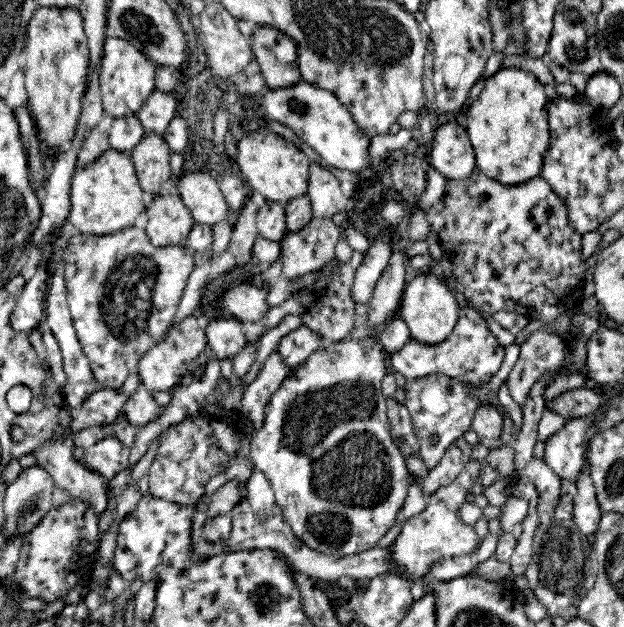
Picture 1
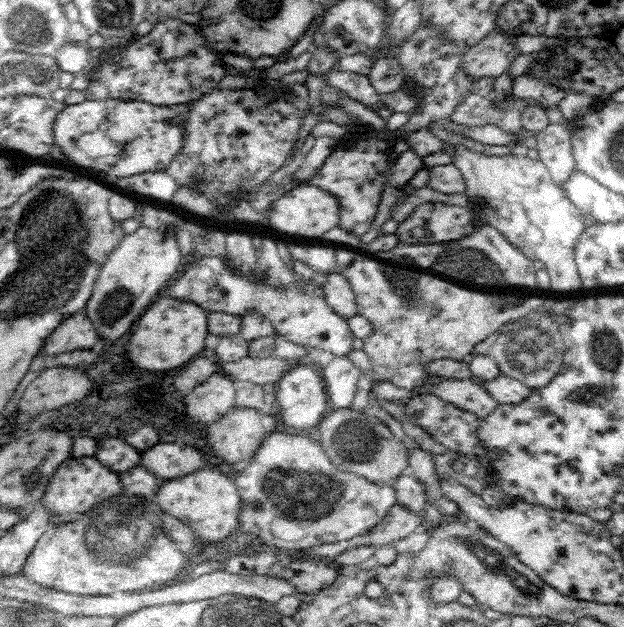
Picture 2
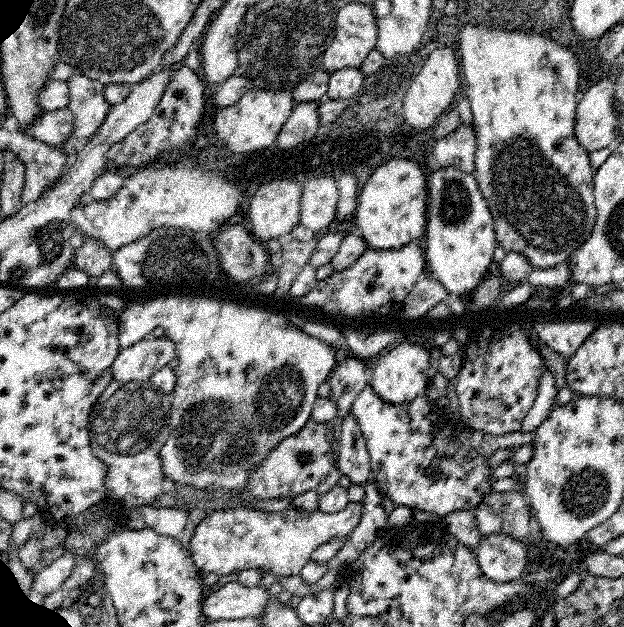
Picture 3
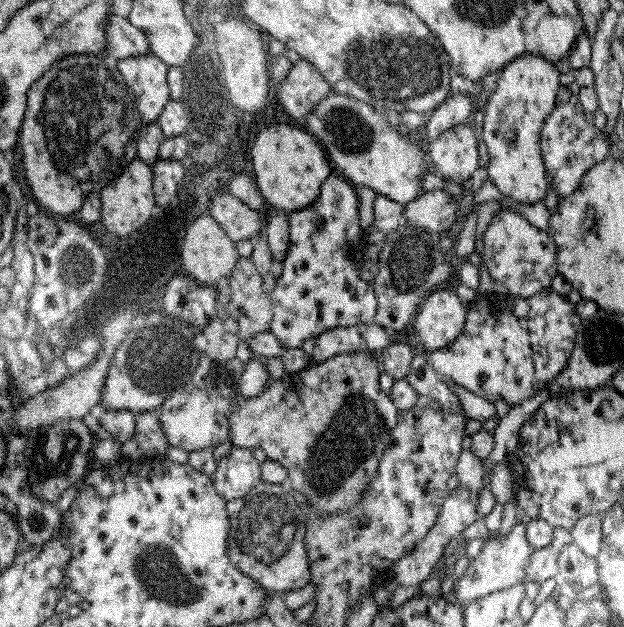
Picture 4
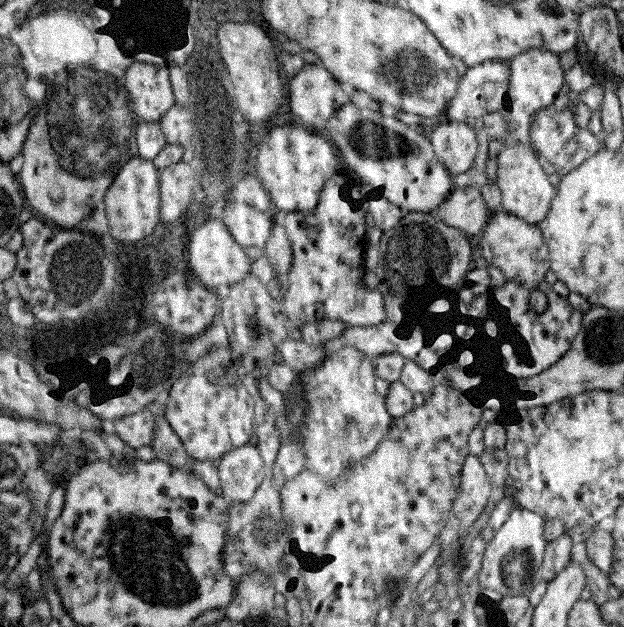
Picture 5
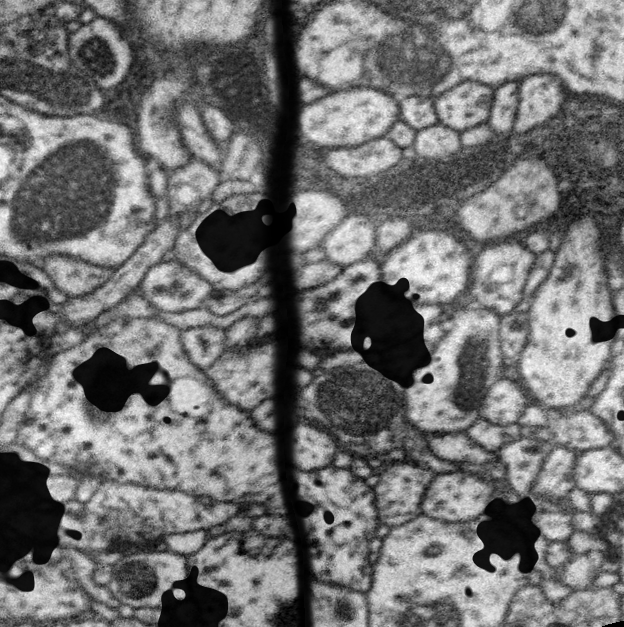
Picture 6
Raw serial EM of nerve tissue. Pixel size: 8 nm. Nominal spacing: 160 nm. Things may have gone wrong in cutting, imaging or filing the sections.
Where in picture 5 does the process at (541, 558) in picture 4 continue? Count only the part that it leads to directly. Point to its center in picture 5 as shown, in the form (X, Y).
(556, 556)

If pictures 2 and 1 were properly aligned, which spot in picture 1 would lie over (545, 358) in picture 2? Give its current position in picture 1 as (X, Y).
(253, 544)

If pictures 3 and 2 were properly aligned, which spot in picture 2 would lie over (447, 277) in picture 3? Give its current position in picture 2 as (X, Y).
(178, 241)

